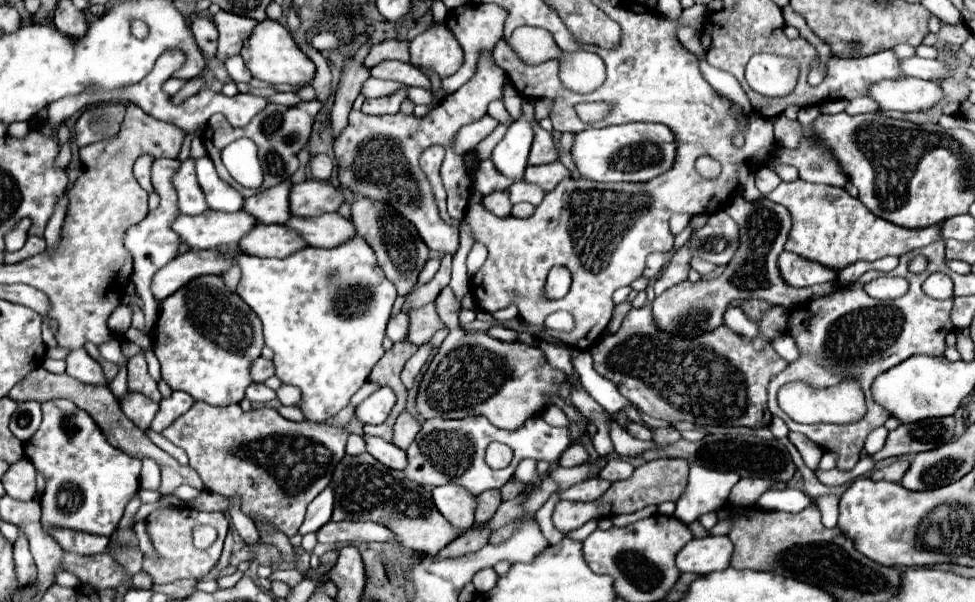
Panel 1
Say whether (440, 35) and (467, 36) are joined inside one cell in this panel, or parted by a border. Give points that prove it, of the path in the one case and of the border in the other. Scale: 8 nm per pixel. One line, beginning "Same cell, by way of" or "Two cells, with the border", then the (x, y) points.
Two cells, with the border (442, 80), (452, 76), (452, 74), (456, 74), (458, 68), (464, 63), (464, 50), (462, 50), (454, 33), (445, 23)

